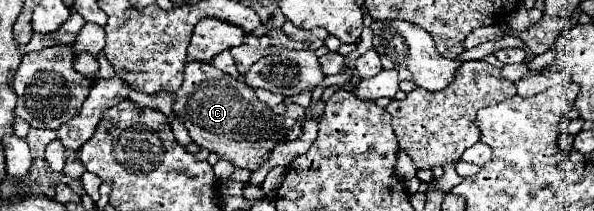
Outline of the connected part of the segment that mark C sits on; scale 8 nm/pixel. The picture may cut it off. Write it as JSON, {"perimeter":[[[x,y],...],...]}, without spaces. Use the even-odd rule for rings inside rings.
{"perimeter":[[[189,61],[185,65],[185,81],[177,91],[173,111],[181,115],[183,125],[199,147],[217,151],[235,167],[249,171],[257,169],[287,133],[287,129],[275,121],[273,109],[263,105],[245,81],[235,81],[227,73],[203,61]]]}

